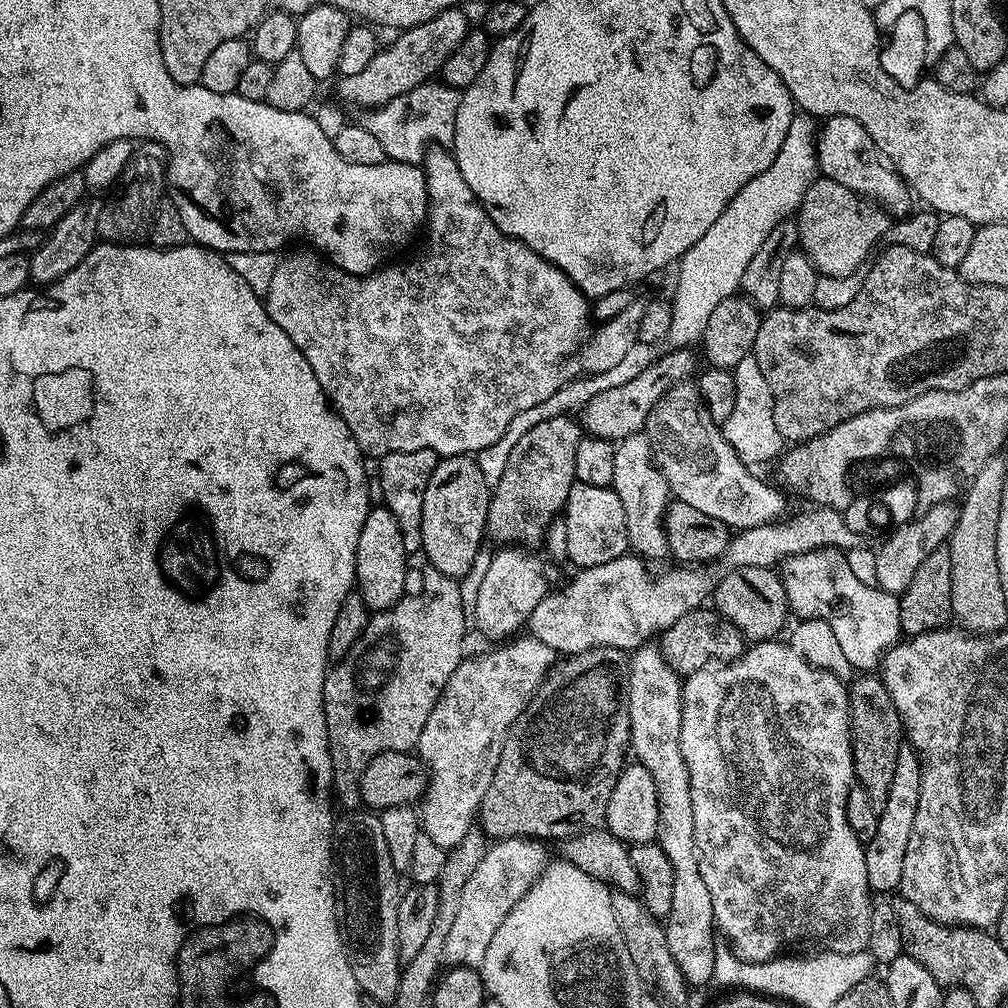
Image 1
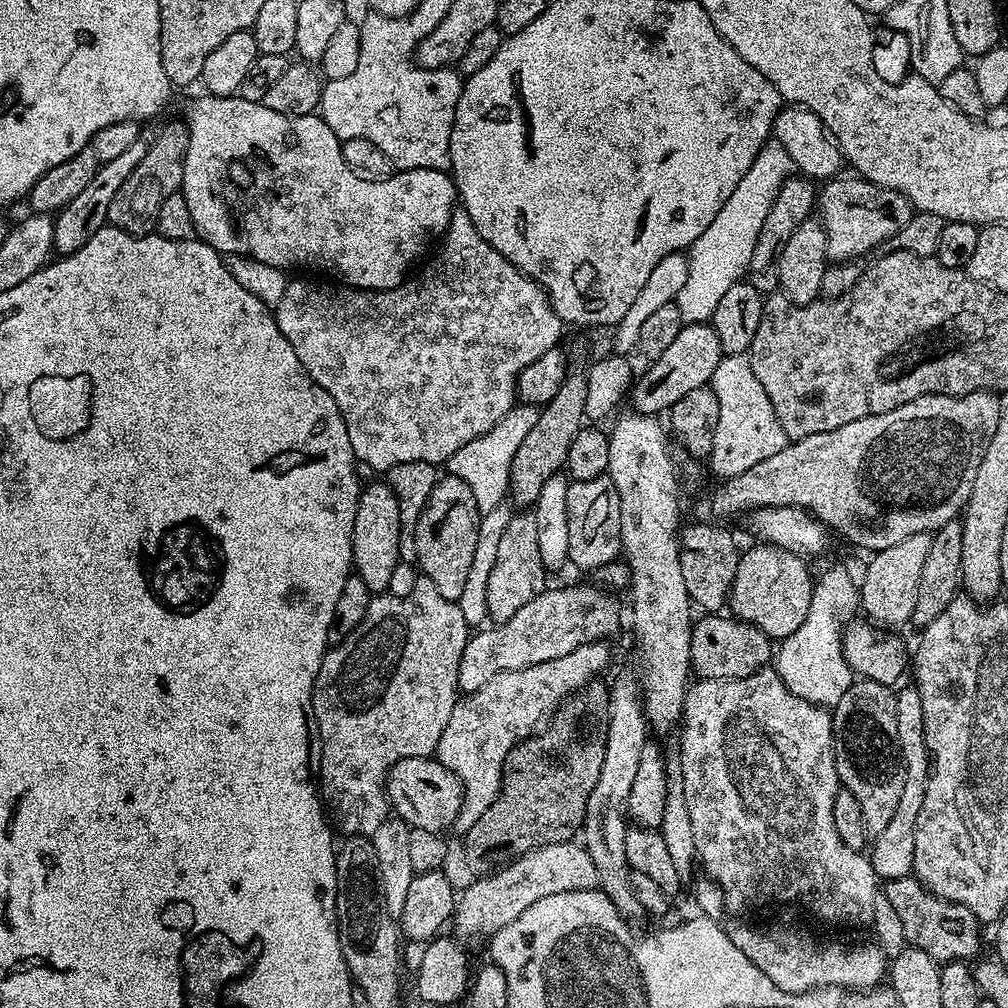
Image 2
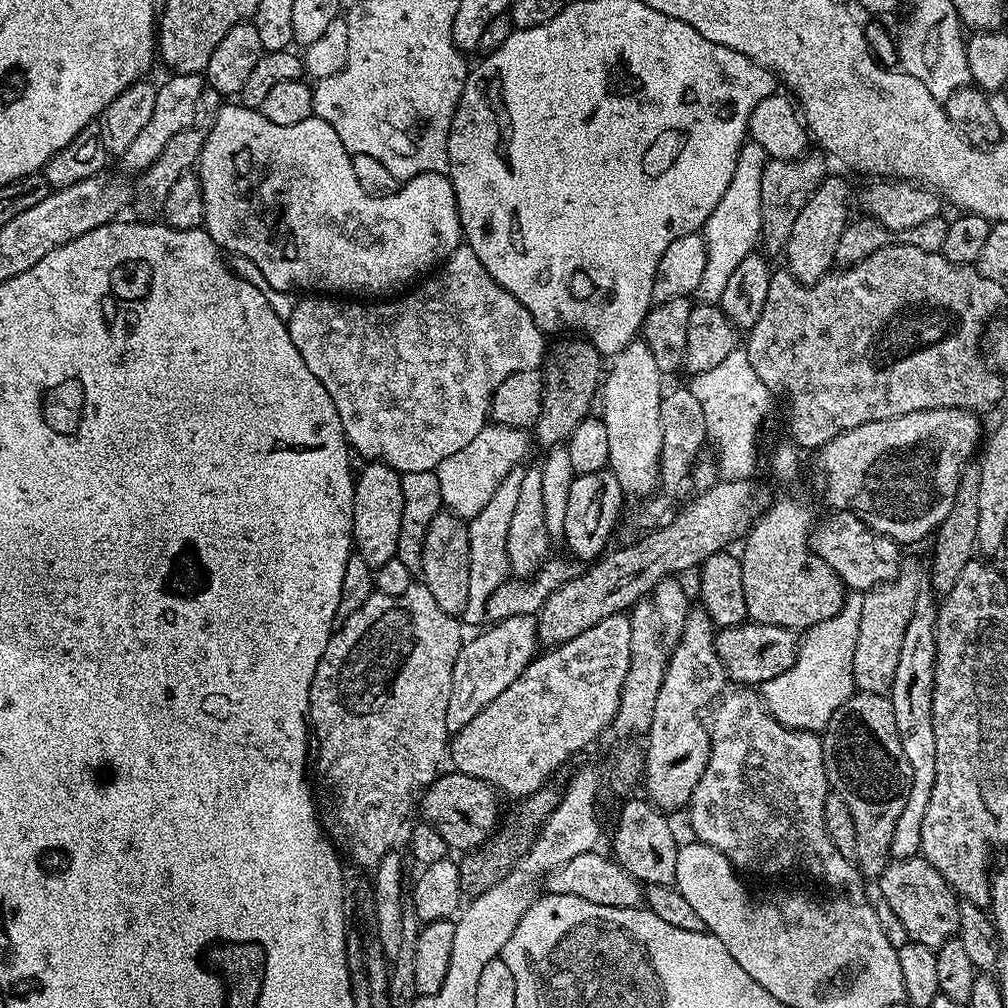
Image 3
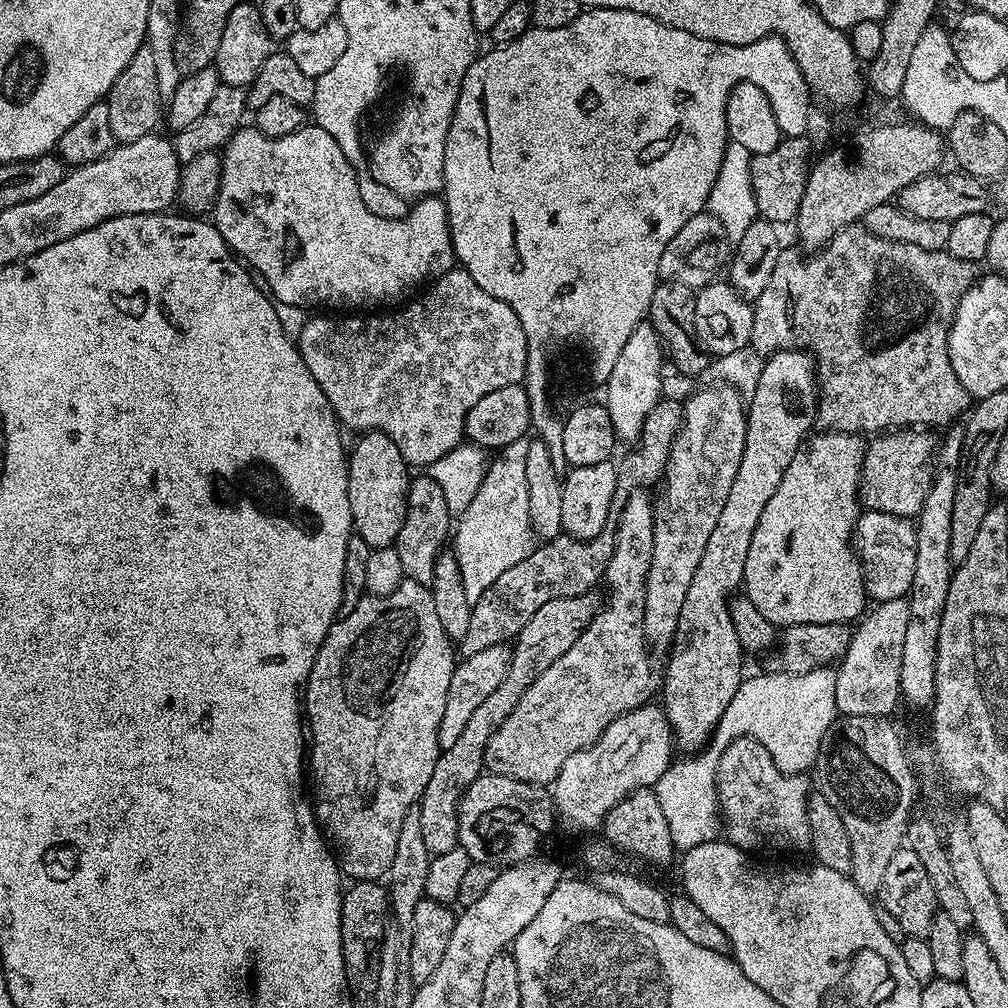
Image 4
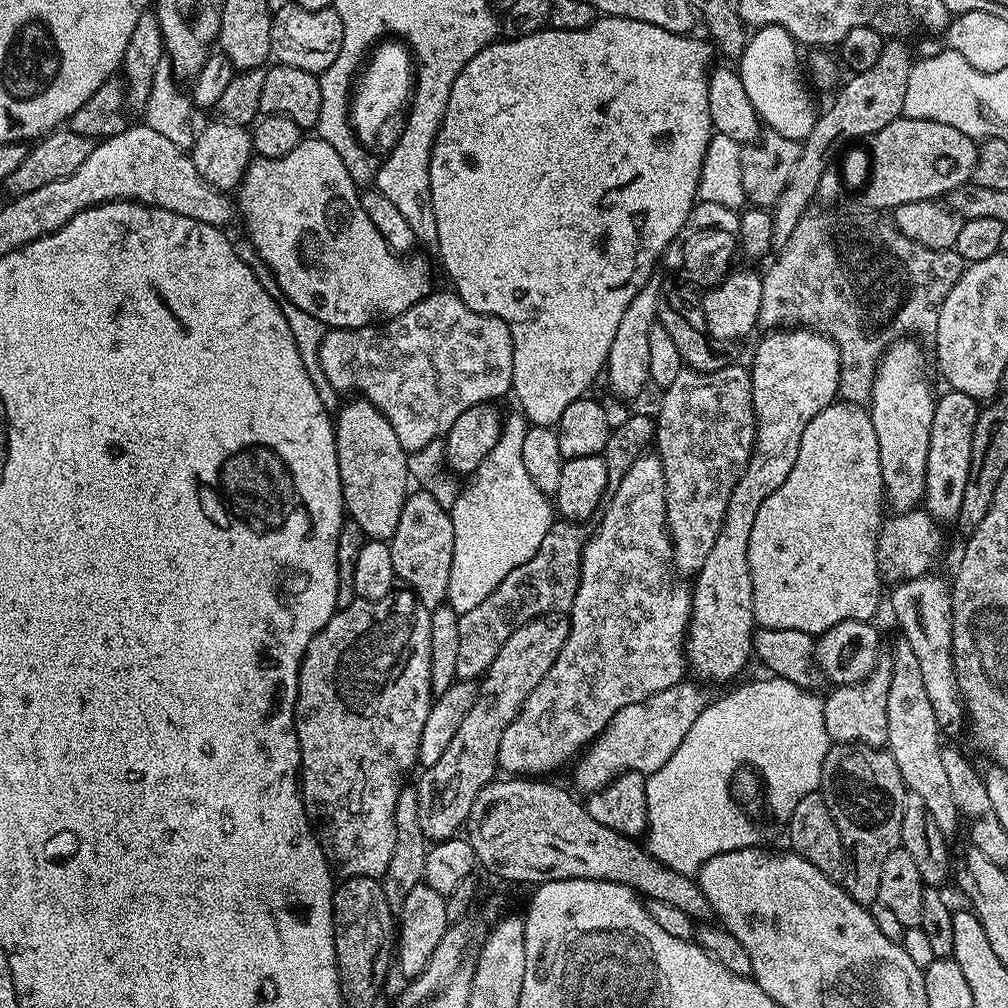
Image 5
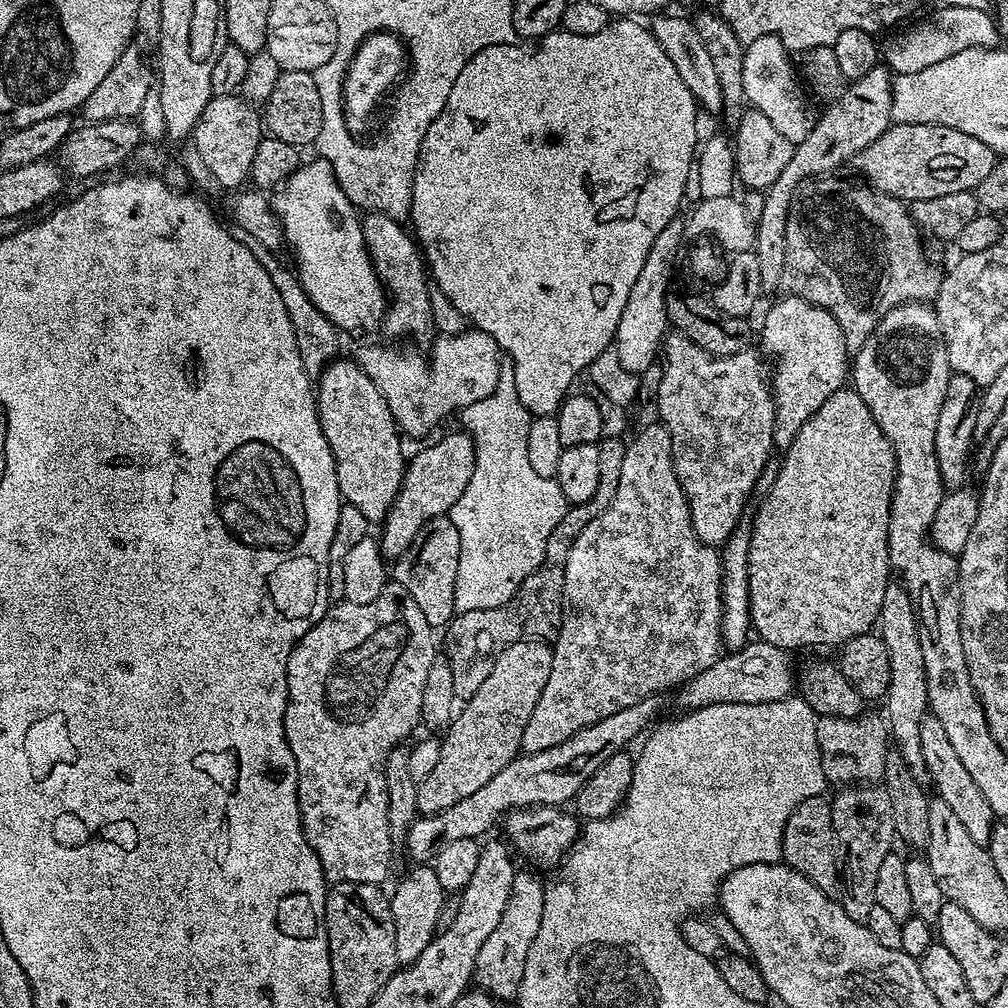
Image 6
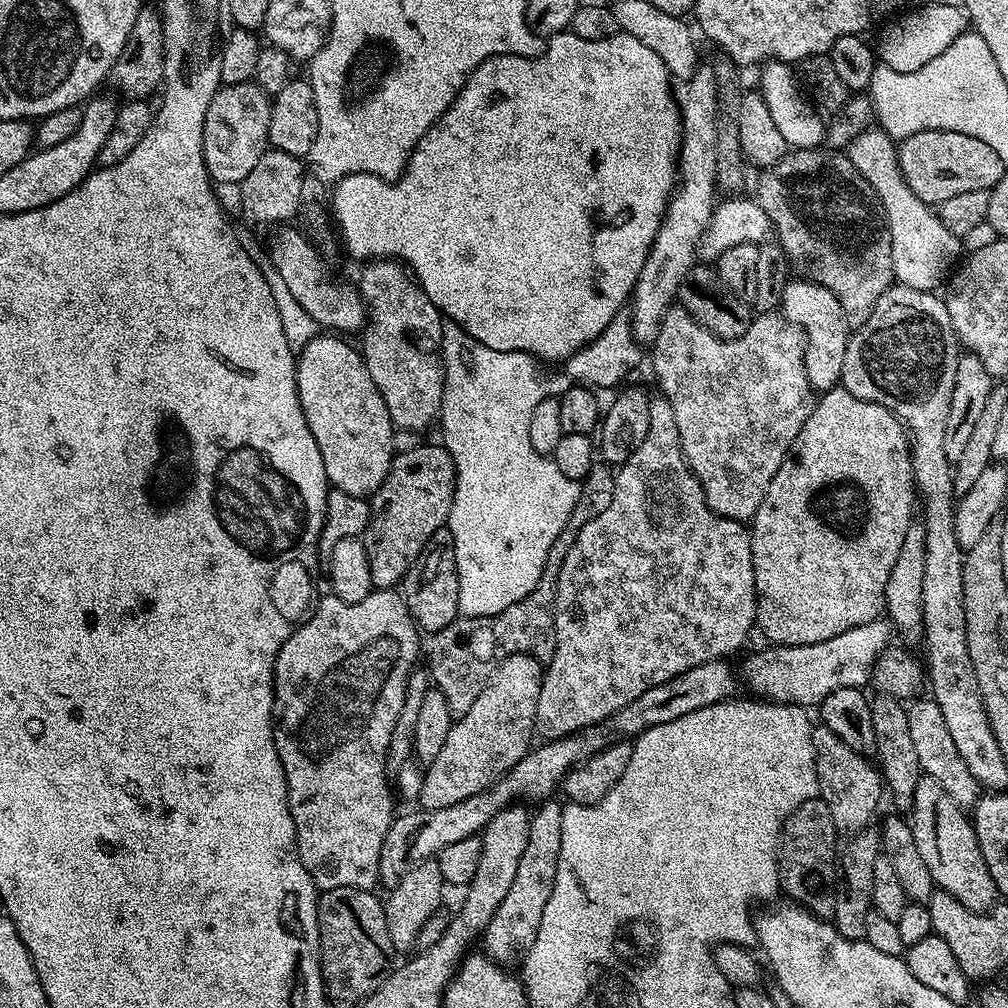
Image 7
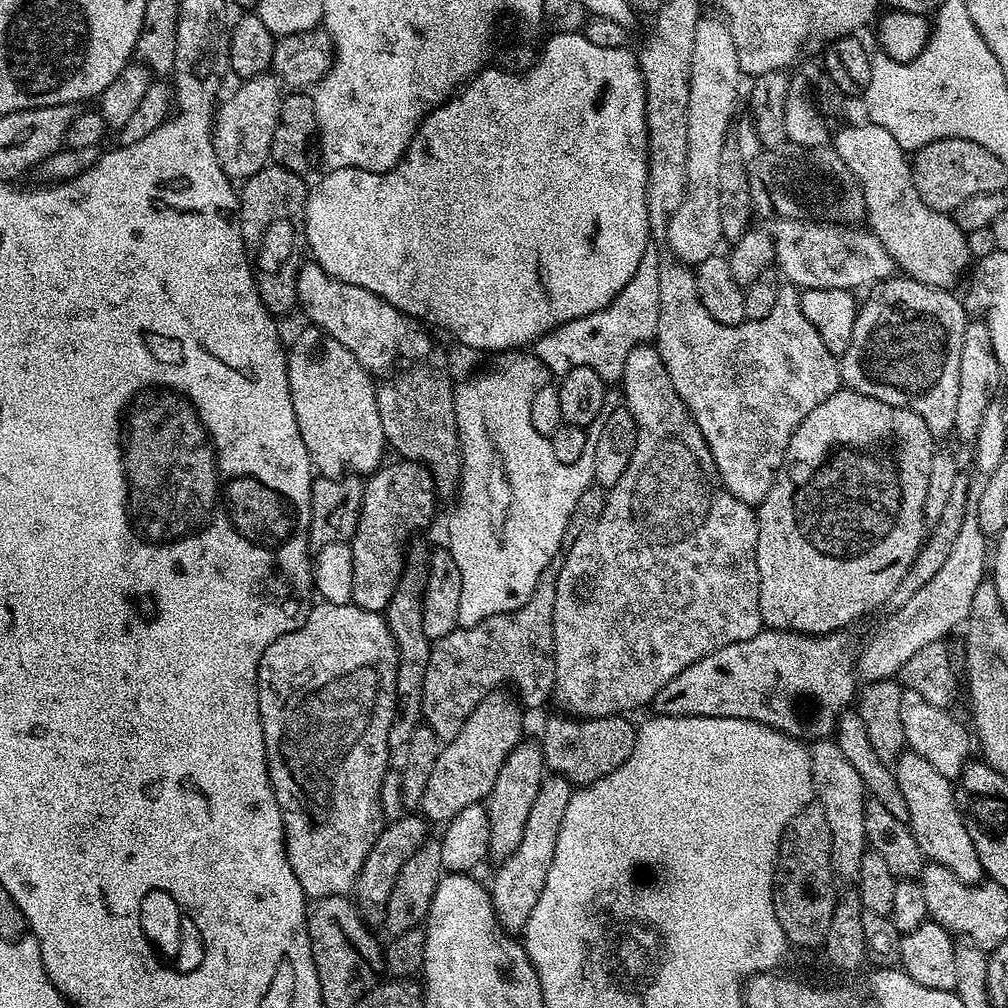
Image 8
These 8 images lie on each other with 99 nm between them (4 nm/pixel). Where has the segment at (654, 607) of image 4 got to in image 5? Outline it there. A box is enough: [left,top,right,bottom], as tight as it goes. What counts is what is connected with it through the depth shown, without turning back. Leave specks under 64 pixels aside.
[654,362,756,574]

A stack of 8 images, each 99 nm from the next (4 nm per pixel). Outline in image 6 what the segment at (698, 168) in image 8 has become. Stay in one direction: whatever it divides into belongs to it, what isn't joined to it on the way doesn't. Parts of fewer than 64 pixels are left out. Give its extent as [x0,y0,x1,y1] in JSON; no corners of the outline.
[614,218,684,374]

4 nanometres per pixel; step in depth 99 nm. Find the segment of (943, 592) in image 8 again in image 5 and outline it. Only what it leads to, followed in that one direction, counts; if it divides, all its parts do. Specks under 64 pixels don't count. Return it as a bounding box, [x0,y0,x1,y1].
[575,682,710,794]

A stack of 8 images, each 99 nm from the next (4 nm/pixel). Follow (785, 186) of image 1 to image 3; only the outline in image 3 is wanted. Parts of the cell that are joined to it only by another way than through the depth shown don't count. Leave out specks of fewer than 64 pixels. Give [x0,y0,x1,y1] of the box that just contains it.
[695,139,770,304]

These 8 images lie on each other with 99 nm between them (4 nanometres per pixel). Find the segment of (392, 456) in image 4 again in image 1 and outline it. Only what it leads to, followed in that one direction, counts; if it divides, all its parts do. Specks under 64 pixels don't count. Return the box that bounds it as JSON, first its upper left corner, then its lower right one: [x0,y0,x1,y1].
[355,506,410,613]

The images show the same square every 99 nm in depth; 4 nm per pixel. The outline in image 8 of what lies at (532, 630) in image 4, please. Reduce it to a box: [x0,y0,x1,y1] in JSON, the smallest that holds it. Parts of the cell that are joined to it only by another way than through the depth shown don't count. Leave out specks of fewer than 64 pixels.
[418,691,525,822]

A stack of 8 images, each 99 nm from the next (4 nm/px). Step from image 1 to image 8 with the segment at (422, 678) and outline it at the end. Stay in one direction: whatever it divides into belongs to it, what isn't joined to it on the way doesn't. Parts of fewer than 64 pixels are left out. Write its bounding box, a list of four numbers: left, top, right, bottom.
[255,603,400,900]

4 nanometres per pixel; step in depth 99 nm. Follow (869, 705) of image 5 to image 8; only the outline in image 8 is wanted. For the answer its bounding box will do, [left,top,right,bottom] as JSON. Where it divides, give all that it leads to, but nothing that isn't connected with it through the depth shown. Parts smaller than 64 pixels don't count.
[808,738,868,881]

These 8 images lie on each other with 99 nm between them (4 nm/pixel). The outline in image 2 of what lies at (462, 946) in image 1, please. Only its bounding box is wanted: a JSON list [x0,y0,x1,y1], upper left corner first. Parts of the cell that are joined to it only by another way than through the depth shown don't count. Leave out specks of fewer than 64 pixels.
[454,842,599,941]

